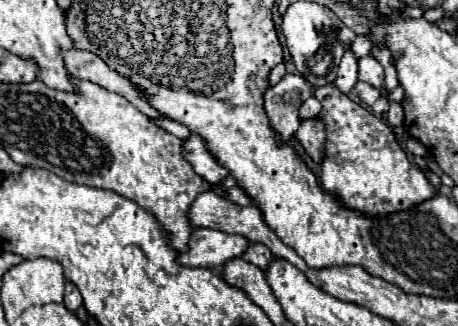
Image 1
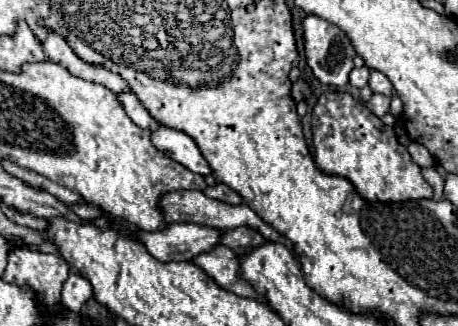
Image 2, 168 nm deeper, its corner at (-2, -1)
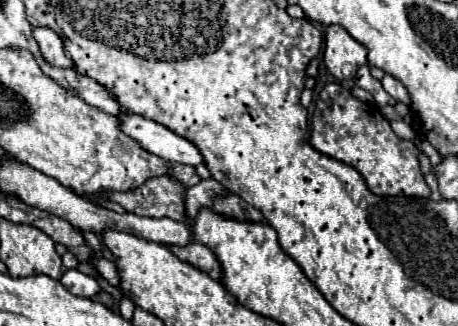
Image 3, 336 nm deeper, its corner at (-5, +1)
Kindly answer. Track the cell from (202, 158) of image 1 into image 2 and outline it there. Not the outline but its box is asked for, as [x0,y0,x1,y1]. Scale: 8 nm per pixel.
[151,126,211,176]

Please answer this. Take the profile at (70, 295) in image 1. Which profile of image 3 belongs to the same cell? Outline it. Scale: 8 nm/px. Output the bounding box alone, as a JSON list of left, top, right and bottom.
[62,270,100,298]

